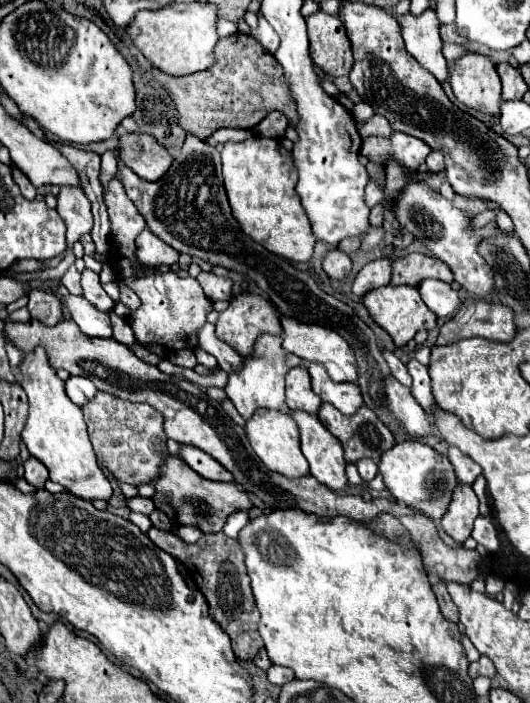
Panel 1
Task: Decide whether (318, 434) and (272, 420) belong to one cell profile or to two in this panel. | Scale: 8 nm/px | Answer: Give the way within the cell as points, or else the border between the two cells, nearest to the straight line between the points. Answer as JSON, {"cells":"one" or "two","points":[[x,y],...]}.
{"cells":"two","points":[[286,411],[298,424],[301,450],[304,457],[308,460],[309,474]]}

